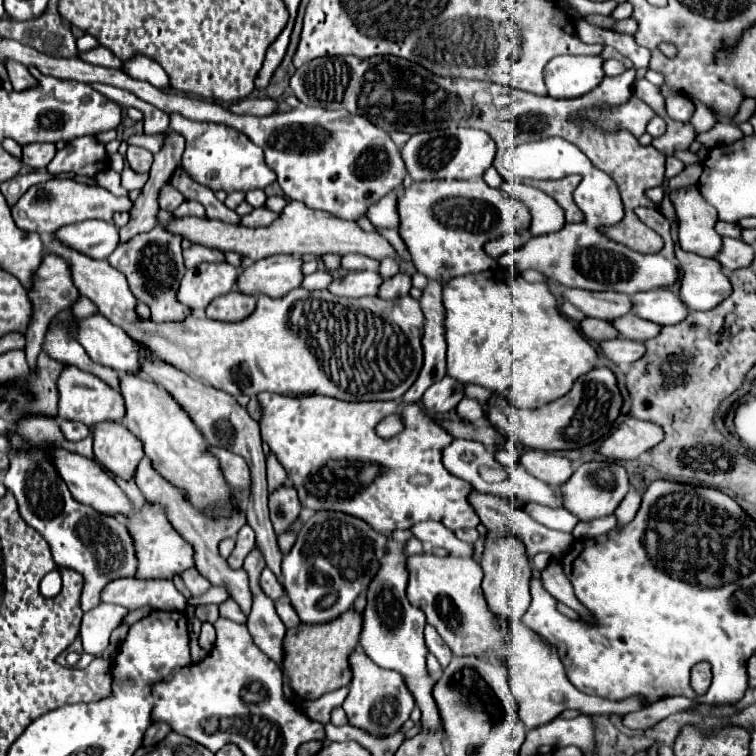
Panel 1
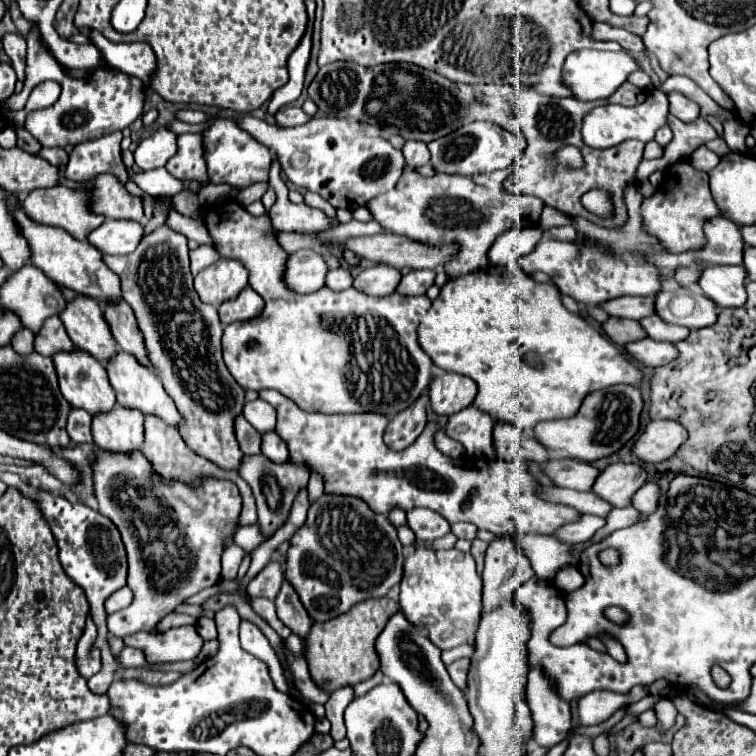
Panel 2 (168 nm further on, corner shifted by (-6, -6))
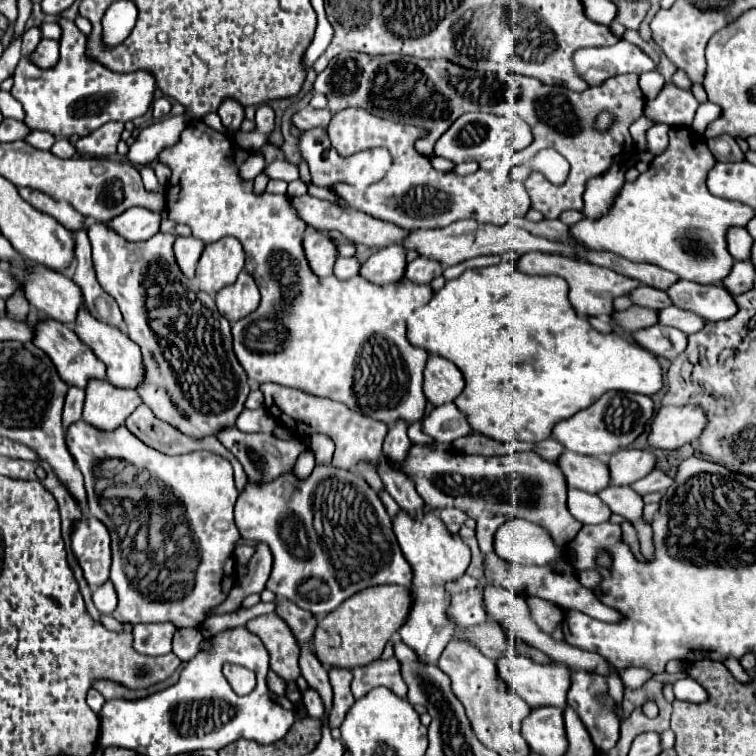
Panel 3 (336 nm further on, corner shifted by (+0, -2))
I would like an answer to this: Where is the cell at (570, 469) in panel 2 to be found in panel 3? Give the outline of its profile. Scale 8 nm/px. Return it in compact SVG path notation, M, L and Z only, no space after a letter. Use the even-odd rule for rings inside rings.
M565 450L565 454L557 460L557 464L561 466L567 478L569 488L579 488L589 494L599 494L603 488L611 484L609 466L599 458Z

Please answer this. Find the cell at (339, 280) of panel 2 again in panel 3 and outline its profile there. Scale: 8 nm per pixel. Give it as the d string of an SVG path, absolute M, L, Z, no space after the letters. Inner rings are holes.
M339 258L335 262L335 276L337 278L343 278L343 280L353 278L359 274L359 270L361 270L361 262L357 258Z

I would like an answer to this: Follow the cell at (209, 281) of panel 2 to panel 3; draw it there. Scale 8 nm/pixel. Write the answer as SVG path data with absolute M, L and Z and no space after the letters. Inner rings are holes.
M225 236L219 242L207 244L199 264L197 264L197 282L199 288L207 294L215 294L221 288L233 284L243 270L245 252L237 238Z

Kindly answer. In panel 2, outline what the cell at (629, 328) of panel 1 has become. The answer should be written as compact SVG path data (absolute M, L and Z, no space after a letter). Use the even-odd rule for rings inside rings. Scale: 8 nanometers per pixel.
M647 316L647 318L639 320L639 324L643 326L643 330L647 332L649 338L659 340L659 342L671 342L673 344L673 342L679 342L681 338L687 338L687 334L689 334L687 328L665 324L657 316Z

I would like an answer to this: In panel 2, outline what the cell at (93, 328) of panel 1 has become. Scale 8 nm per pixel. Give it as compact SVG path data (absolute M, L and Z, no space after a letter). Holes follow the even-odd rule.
M77 296L77 300L67 304L61 320L73 344L79 350L91 354L95 360L103 362L117 354L115 338L99 302L87 296Z

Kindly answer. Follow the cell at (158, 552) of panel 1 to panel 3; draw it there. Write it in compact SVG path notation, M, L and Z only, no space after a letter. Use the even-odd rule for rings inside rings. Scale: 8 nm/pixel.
M77 420L65 430L65 444L85 476L89 516L101 520L111 537L113 564L109 580L119 596L113 616L119 622L131 624L171 622L175 628L199 630L209 618L209 612L225 602L237 580L233 550L241 534L233 522L233 506L239 492L233 482L231 464L211 452L167 456L143 444L125 426L103 432L89 426L85 420ZM127 464L133 466L135 472L147 472L155 480L167 480L171 492L183 500L191 530L191 548L189 552L181 552L179 548L171 552L175 556L173 564L157 560L159 552L155 550L143 552L143 548L137 550L137 546L129 548L129 534L123 530L123 512L127 512L123 476Z

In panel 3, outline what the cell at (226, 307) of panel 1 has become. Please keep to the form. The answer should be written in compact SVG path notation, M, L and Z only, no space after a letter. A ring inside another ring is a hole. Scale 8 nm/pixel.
M243 270L233 284L219 290L215 302L221 314L229 318L229 322L233 324L251 314L259 306L259 290L253 278Z

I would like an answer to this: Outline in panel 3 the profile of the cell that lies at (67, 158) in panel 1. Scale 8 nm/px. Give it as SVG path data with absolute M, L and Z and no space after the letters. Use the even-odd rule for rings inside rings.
M109 122L95 132L83 136L77 140L77 152L81 156L107 156L117 152L117 144L121 140L123 132L123 122Z

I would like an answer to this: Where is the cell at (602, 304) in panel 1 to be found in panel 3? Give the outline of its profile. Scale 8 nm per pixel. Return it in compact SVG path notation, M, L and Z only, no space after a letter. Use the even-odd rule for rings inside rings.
M639 286L637 290L631 292L631 298L639 306L649 306L655 310L663 310L665 306L671 306L671 298L667 292L651 288L651 286Z

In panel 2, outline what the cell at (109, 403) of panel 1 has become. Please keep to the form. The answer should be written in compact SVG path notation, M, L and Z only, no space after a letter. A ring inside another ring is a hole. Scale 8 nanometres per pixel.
M77 350L77 352L71 352L71 354L55 354L53 362L55 362L55 370L59 370L57 376L59 376L61 394L71 404L71 408L83 408L91 416L103 414L103 412L109 412L109 410L115 408L115 404L117 404L115 392L109 384L105 368L99 362L95 362L95 358Z

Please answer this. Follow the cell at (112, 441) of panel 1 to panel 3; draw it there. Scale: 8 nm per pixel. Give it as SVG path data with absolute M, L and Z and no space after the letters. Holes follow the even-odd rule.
M91 378L85 386L85 392L87 392L87 396L85 396L85 406L83 406L83 420L89 422L91 426L97 426L99 430L115 430L141 404L141 398L135 390L117 388L107 380Z

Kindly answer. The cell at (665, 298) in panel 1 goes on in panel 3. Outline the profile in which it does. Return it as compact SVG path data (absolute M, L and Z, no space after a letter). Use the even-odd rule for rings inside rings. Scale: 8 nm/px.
M679 280L667 290L669 298L673 298L675 306L681 306L685 310L693 310L695 314L701 314L707 322L725 320L737 314L737 302L735 296L725 290L725 286L715 284L697 284L689 280Z

